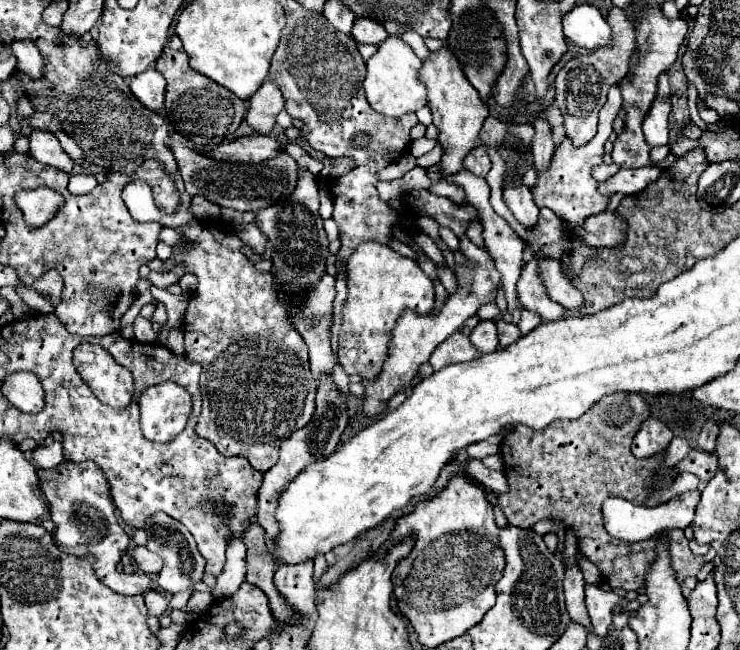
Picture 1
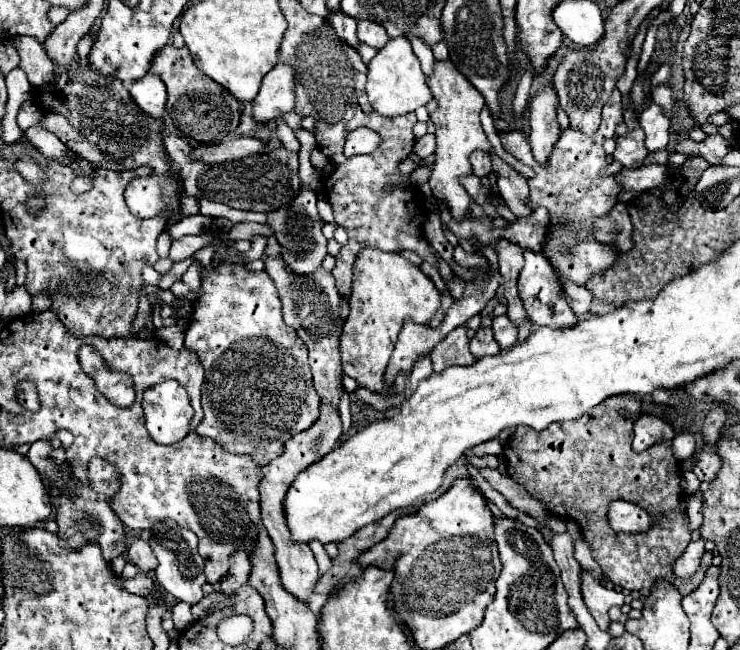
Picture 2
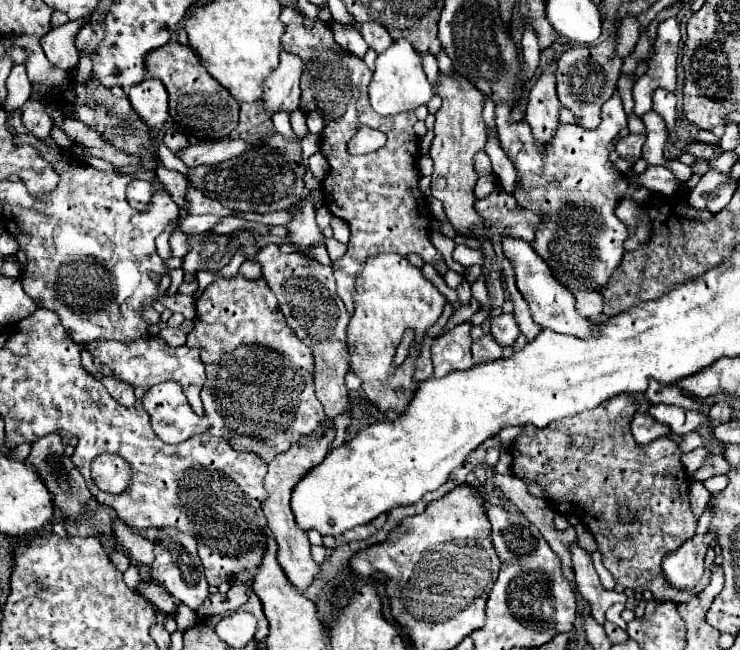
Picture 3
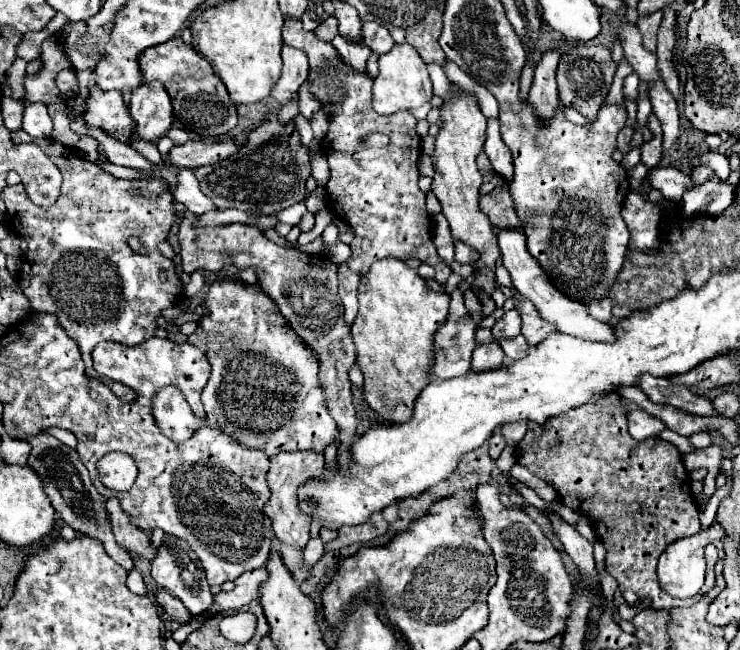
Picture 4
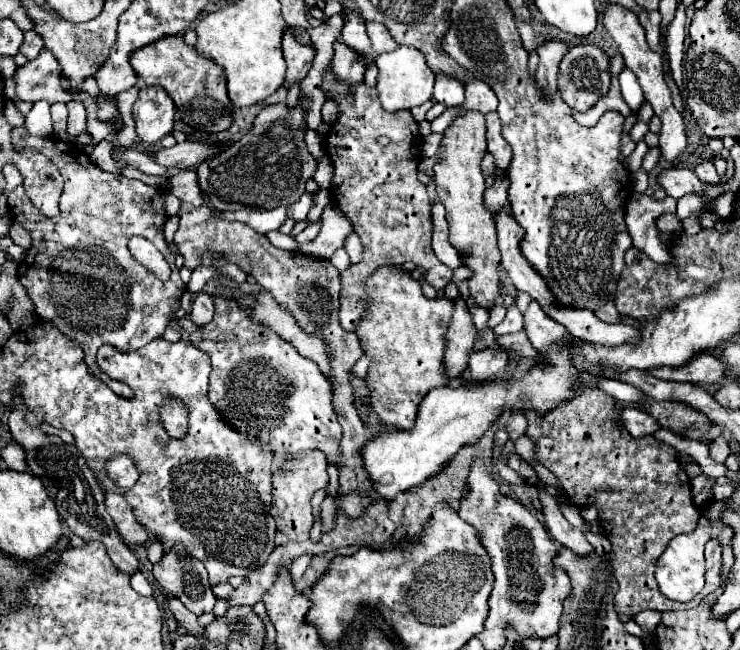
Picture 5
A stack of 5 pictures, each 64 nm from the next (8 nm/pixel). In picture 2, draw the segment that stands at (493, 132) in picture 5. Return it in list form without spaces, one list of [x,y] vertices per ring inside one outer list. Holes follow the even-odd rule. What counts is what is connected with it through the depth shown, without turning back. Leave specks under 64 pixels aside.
[[[492,152],[490,158],[492,158],[492,164],[494,164],[494,172],[498,176],[500,196],[504,198],[504,202],[508,204],[512,214],[516,214],[516,216],[530,214],[532,208],[526,206],[526,202],[528,202],[528,184],[526,184],[526,180],[508,162],[504,162],[496,152]]]

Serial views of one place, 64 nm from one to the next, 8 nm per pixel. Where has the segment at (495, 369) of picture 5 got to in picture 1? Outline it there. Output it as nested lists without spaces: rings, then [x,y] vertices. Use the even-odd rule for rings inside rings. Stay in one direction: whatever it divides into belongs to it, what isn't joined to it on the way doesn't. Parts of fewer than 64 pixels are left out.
[[[494,320],[480,322],[470,334],[470,342],[480,354],[496,352],[498,350],[498,332],[496,332],[496,326],[494,326]]]

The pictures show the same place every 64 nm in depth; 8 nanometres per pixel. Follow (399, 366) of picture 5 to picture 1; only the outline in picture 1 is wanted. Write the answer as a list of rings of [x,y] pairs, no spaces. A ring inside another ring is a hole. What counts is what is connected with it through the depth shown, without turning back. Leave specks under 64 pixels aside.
[[[366,242],[360,244],[348,258],[346,266],[348,300],[342,312],[344,324],[340,330],[338,360],[348,376],[360,376],[364,382],[374,382],[378,378],[382,364],[388,354],[390,336],[400,312],[412,310],[420,316],[428,316],[434,310],[434,284],[420,270],[418,262],[400,256],[388,246]]]

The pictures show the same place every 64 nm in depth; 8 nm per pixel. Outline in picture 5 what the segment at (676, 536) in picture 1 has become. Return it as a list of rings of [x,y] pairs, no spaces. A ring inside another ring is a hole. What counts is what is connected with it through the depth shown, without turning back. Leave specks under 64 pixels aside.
[[[582,388],[552,412],[534,414],[526,408],[526,434],[536,442],[536,460],[560,480],[570,502],[600,508],[600,526],[612,542],[612,572],[620,584],[614,598],[616,612],[634,616],[642,610],[696,608],[704,596],[722,586],[722,544],[714,538],[706,546],[705,586],[696,598],[680,604],[660,594],[654,564],[674,536],[696,528],[700,514],[690,500],[690,478],[680,468],[676,450],[654,436],[632,438],[624,426],[616,424],[616,414],[612,396],[598,388]]]

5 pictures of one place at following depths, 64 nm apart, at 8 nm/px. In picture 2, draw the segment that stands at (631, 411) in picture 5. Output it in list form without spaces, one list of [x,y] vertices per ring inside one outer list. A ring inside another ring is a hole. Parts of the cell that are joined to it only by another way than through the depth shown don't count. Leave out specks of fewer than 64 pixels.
[[[642,414],[636,424],[634,424],[634,444],[632,448],[636,452],[642,452],[646,448],[650,448],[652,444],[660,442],[660,440],[672,440],[676,434],[672,430],[672,426],[668,422],[664,422],[658,416],[652,414]]]

